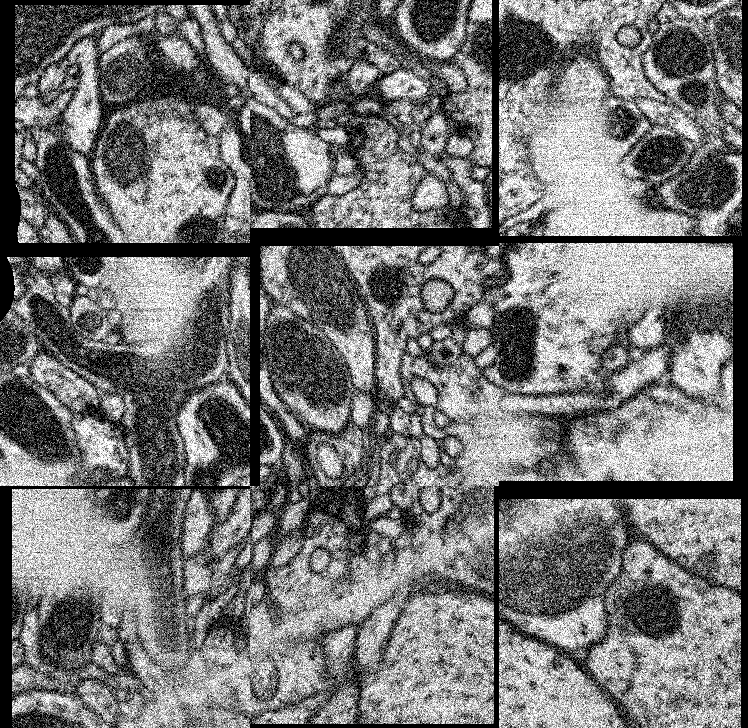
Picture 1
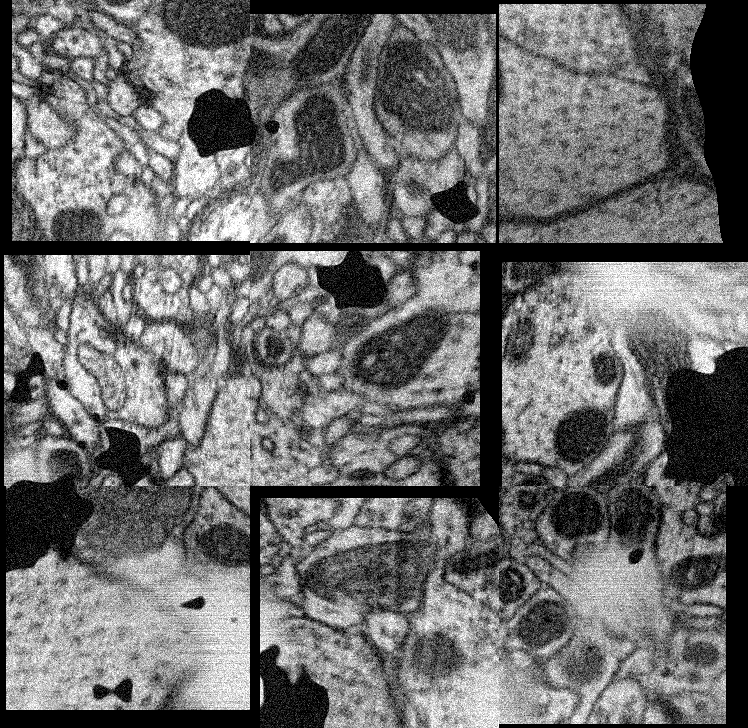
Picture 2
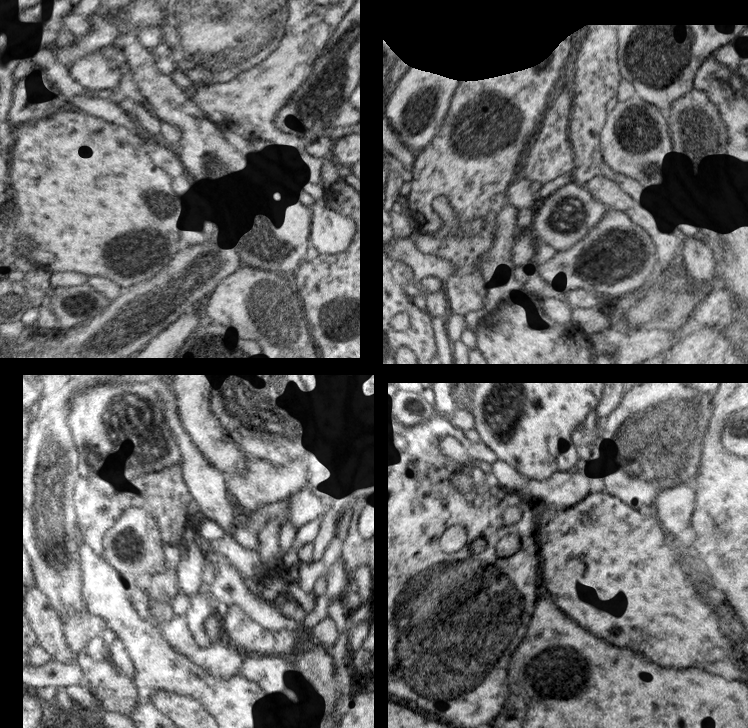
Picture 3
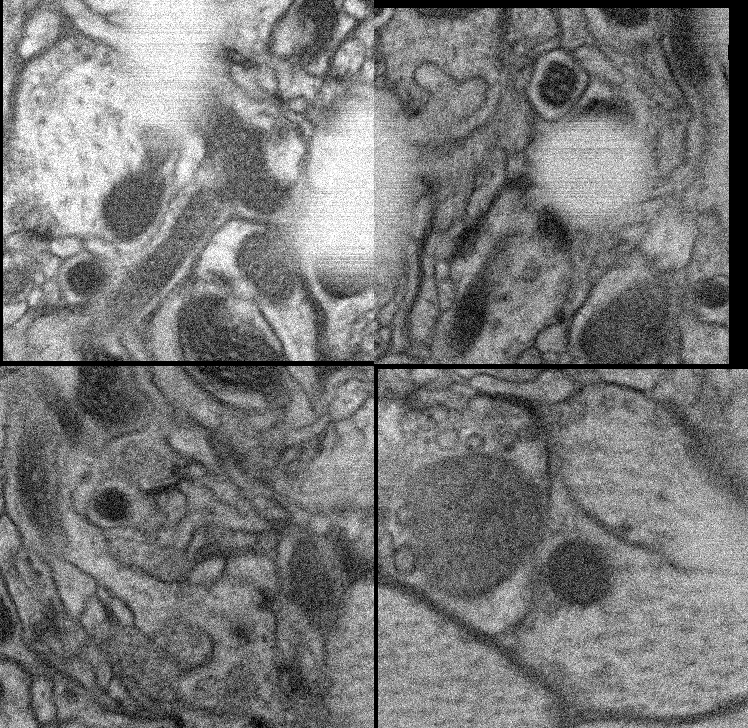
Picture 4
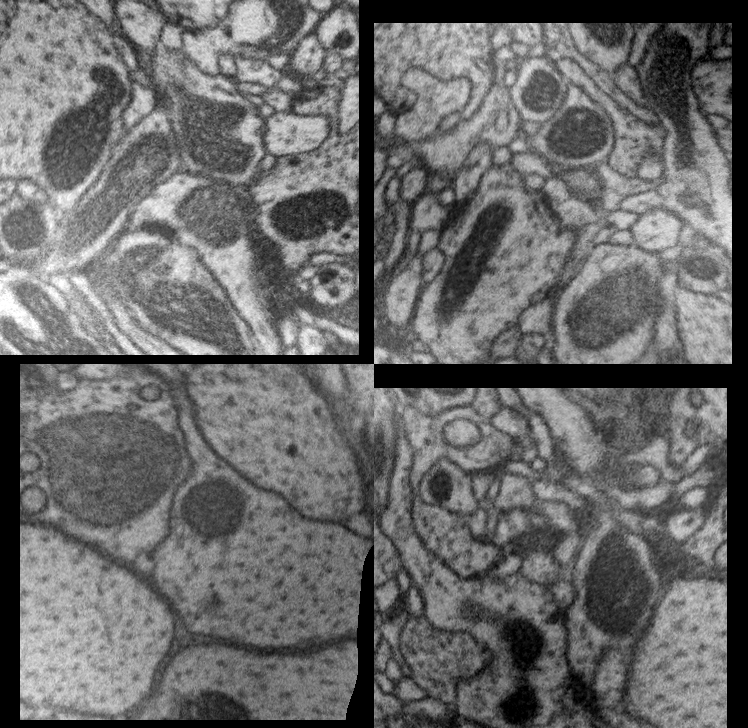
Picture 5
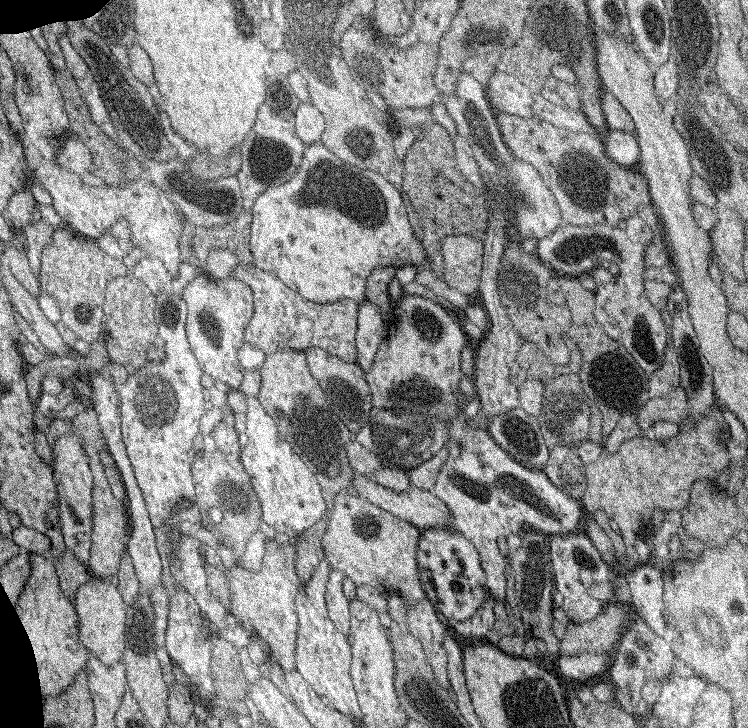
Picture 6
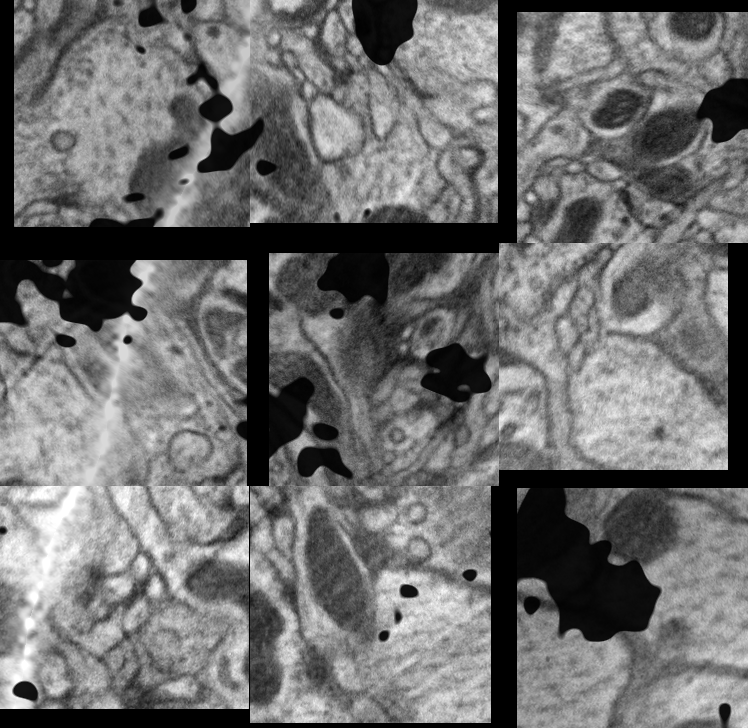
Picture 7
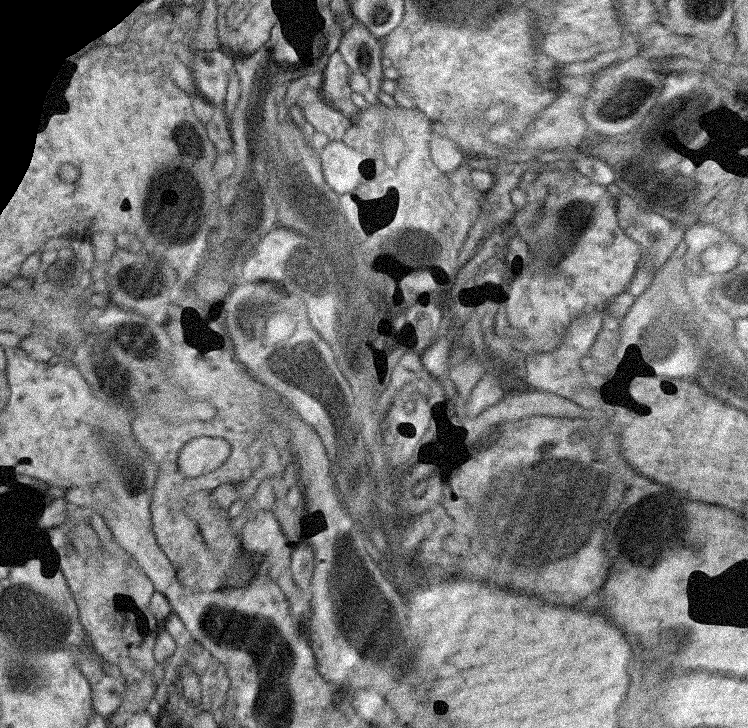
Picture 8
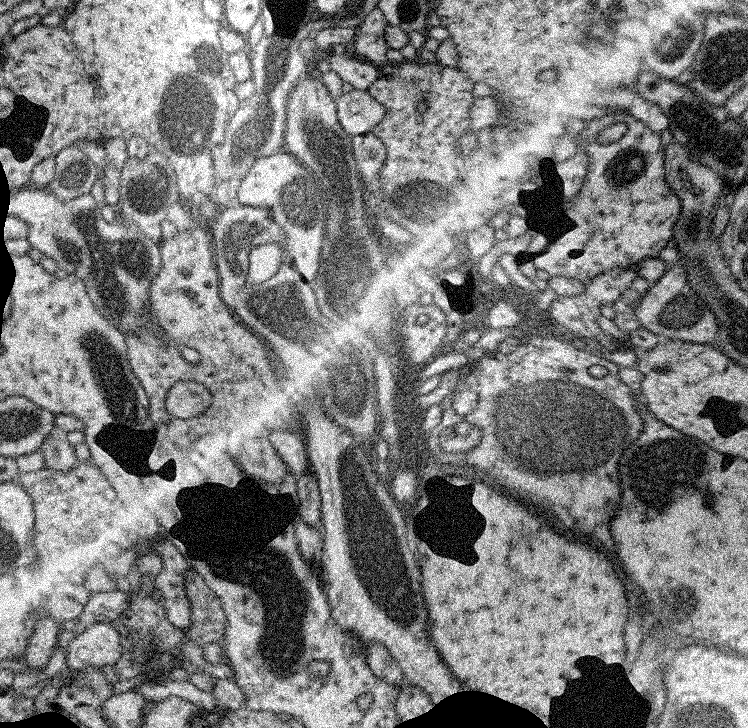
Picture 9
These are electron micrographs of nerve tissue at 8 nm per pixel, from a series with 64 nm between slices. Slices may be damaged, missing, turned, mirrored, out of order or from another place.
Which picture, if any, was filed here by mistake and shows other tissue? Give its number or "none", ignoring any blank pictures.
6

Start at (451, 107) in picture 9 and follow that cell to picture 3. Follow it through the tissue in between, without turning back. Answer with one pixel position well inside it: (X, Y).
(337, 295)

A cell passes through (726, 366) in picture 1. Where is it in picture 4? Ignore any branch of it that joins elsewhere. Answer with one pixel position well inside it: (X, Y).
(688, 375)

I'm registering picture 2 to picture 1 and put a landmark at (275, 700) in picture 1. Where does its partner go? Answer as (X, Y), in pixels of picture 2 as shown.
(118, 410)

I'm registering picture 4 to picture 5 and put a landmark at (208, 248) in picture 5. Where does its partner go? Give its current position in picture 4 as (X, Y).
(266, 299)

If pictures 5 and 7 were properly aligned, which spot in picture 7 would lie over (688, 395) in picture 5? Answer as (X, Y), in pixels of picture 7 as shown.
(389, 433)

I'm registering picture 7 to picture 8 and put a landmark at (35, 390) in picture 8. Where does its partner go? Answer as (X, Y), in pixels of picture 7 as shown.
(29, 384)

